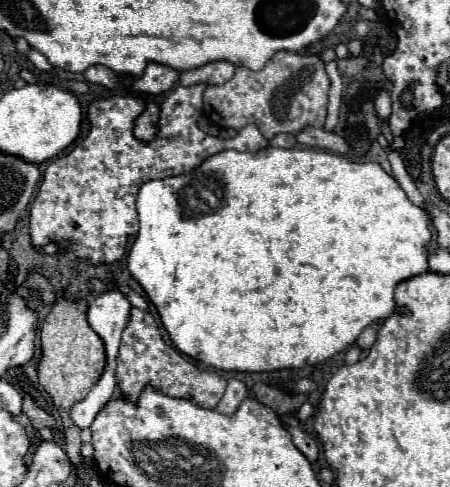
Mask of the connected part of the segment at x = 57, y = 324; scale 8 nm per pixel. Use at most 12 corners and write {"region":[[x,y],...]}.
{"region":[[58,300],[40,328],[38,382],[82,468],[70,408],[104,372],[86,302]]}

